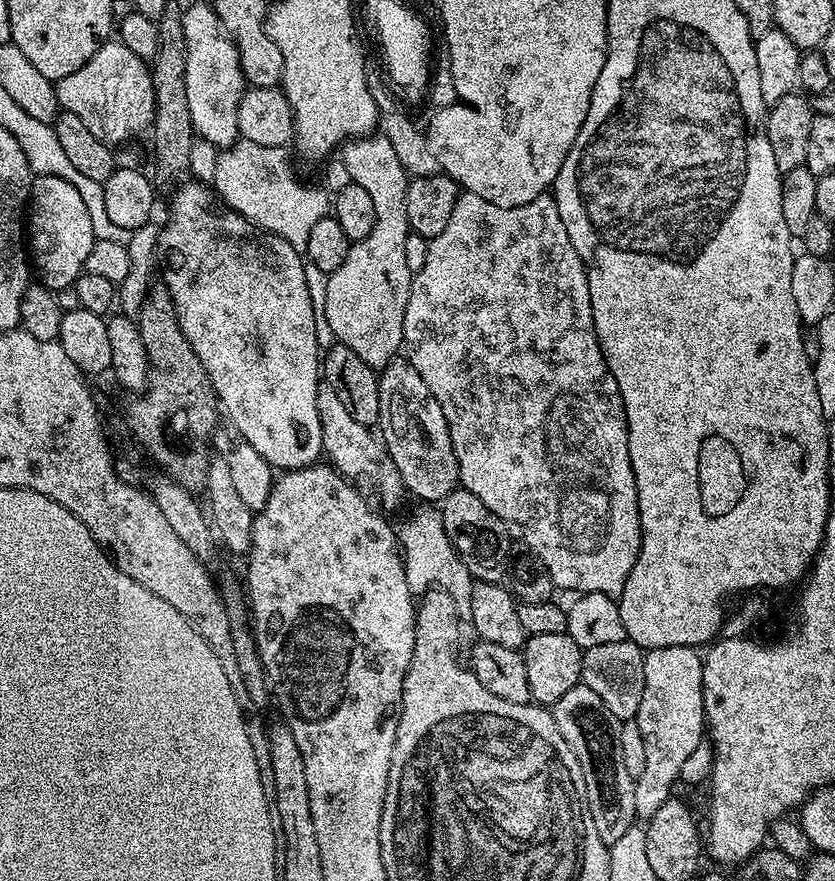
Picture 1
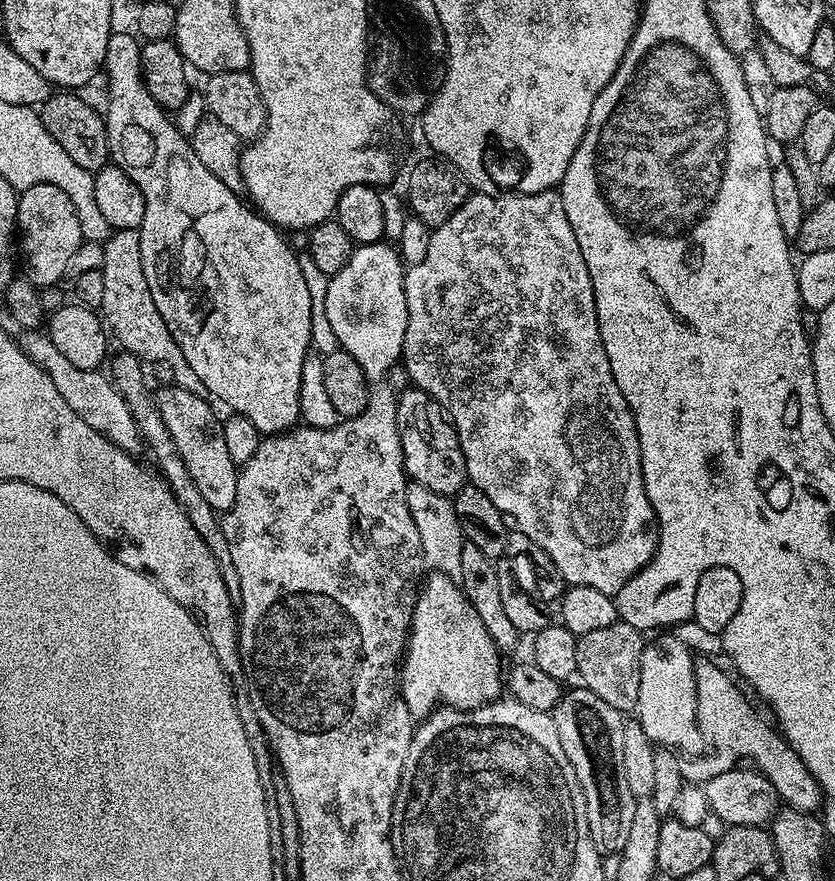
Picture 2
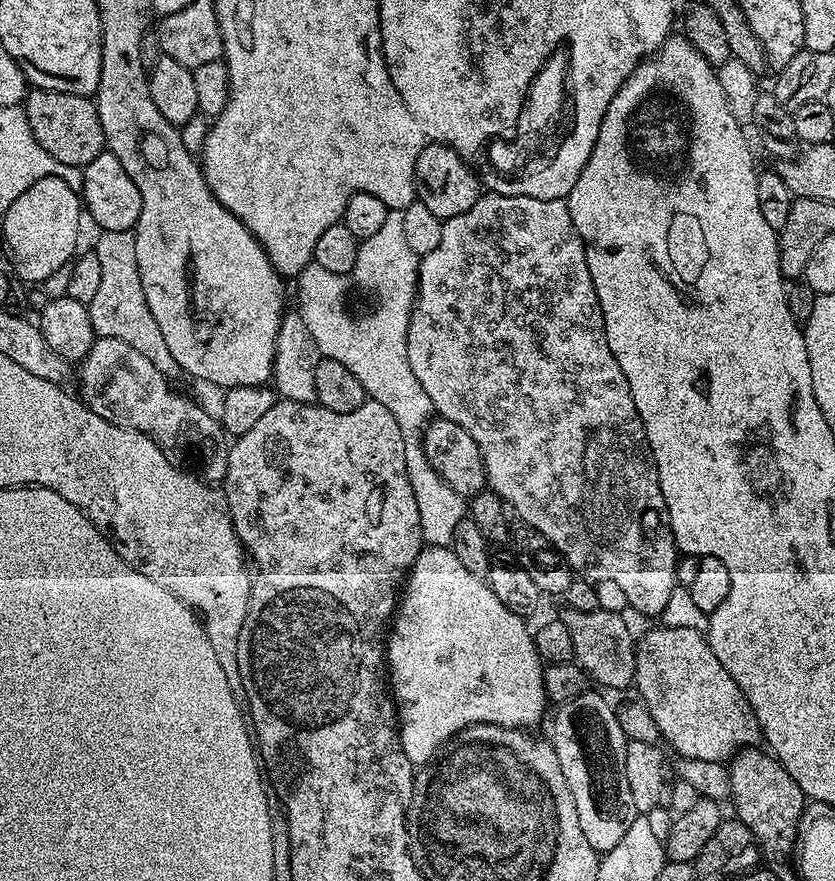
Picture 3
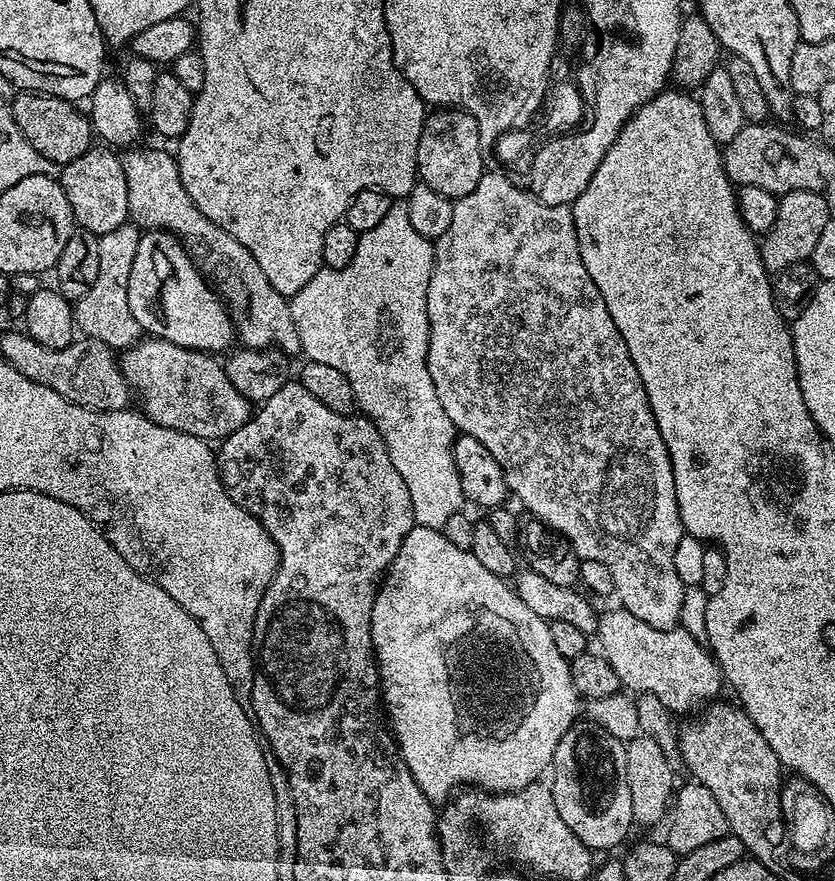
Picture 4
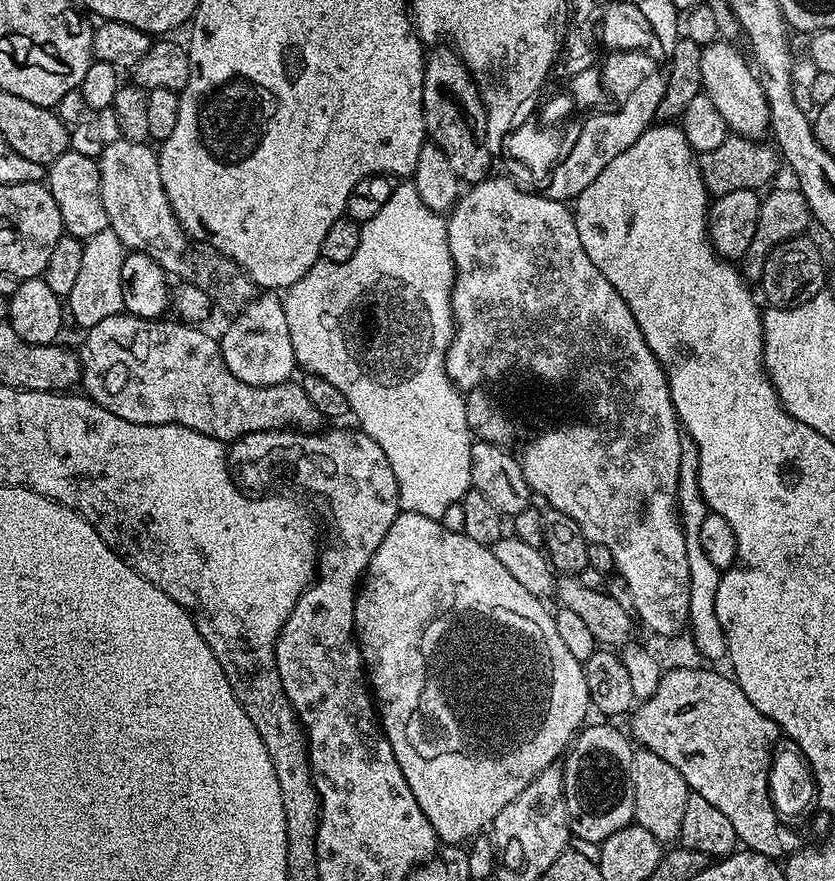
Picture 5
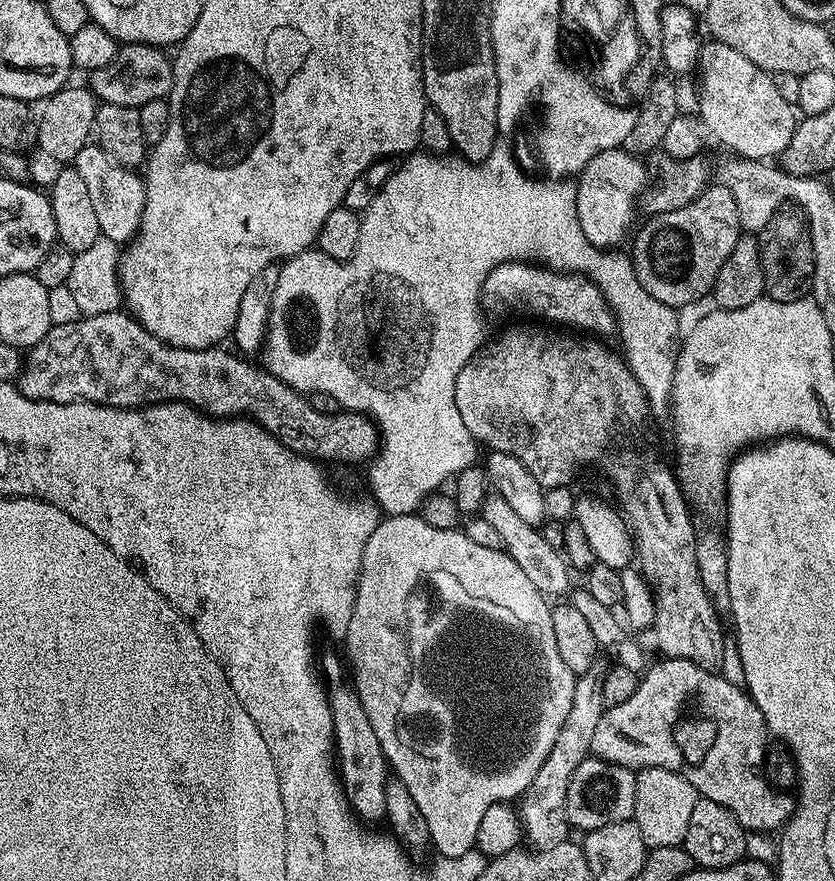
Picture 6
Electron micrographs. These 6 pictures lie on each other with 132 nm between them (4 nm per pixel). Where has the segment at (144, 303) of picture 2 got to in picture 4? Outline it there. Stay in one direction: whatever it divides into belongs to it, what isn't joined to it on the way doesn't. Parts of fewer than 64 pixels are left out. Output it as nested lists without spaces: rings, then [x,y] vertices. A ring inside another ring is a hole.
[[[131,222],[100,236],[98,244],[98,275],[94,284],[73,305],[73,319],[77,331],[87,339],[102,342],[113,350],[132,347],[141,337],[142,329],[129,312],[129,288],[134,274],[138,242],[141,231]]]

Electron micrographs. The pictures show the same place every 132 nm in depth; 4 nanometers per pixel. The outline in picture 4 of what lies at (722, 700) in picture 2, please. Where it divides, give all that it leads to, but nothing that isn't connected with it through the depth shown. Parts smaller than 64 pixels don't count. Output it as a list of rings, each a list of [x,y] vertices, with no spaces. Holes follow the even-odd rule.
[[[616,606],[613,612],[599,617],[595,635],[600,636],[599,651],[614,666],[621,685],[633,688],[628,690],[636,694],[654,694],[673,714],[699,709],[719,697],[722,673],[716,657],[681,626],[654,630],[642,618],[634,618],[623,606]]]

